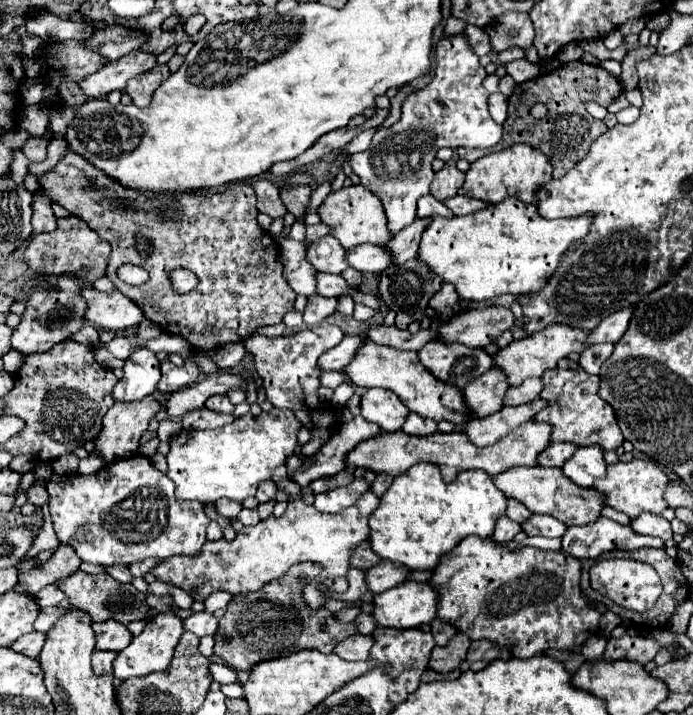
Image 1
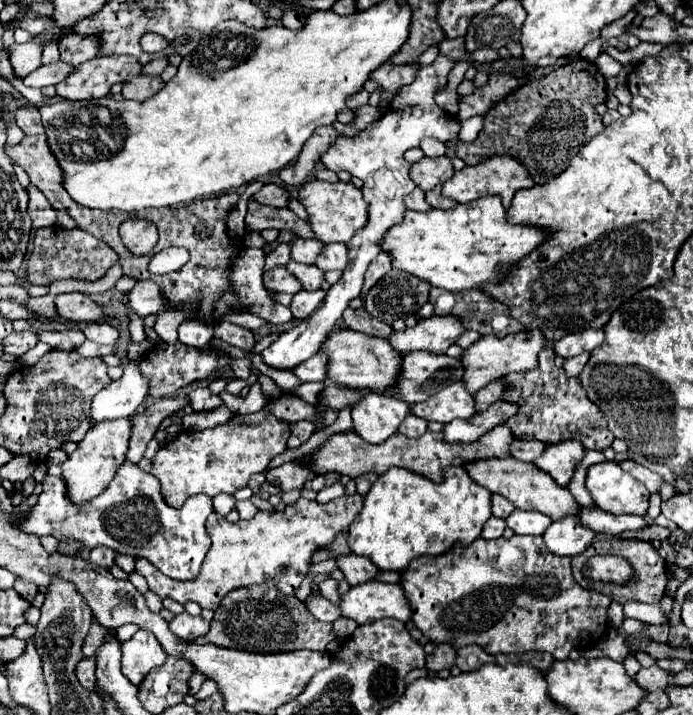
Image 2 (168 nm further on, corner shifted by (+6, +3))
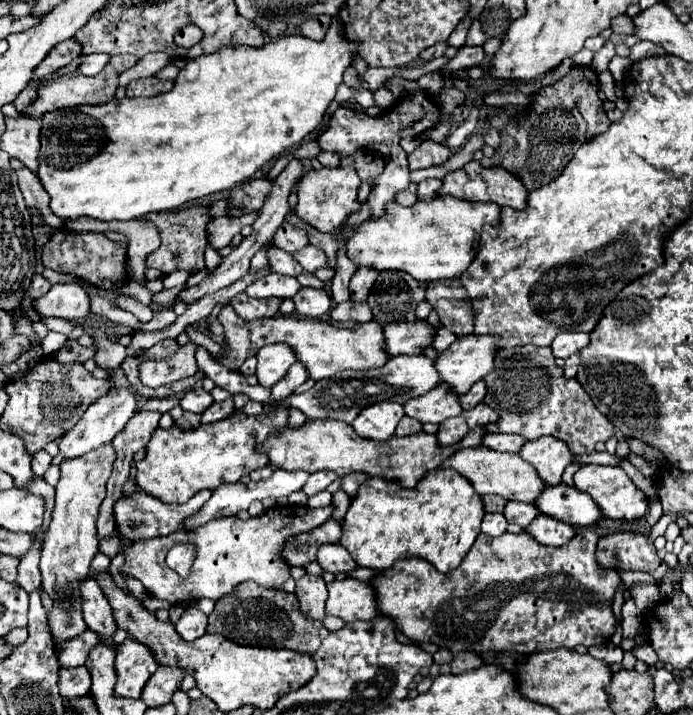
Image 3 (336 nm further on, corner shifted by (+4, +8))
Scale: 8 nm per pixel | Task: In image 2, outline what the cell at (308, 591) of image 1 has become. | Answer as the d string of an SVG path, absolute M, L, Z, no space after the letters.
M358 493L344 495L336 501L330 501L326 505L320 505L318 501L308 501L300 497L296 503L286 505L284 511L258 511L254 519L250 521L238 521L228 523L218 513L212 513L208 517L206 529L212 539L212 547L202 563L200 575L190 581L176 581L170 577L164 577L154 565L148 565L148 561L136 559L136 571L148 581L150 591L156 595L172 597L178 603L196 601L200 607L216 609L222 601L222 597L238 587L252 587L260 585L268 579L276 581L276 587L280 587L286 595L294 595L302 580L308 574L312 565L312 555L330 545L342 531L348 529L352 519L362 509L362 497Z

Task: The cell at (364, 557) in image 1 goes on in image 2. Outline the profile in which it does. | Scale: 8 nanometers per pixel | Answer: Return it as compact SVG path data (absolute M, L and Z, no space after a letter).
M340 533L340 537L336 537L336 541L332 541L332 545L328 545L328 549L320 549L320 553L316 553L314 563L326 561L326 559L338 559L338 557L346 557L350 555L350 547L348 547L348 533Z

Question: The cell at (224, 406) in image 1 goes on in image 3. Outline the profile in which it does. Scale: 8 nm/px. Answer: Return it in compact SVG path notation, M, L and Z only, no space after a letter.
M196 386L196 388L188 390L188 392L182 396L180 406L182 406L182 410L194 412L194 414L202 414L202 412L212 404L212 402L214 402L212 396L210 396L204 388Z

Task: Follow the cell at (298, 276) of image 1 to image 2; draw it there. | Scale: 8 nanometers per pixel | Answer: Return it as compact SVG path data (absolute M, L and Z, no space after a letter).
M278 265L264 273L264 287L278 293L290 293L290 295L302 291L300 281L296 281L296 277L286 269L286 265Z

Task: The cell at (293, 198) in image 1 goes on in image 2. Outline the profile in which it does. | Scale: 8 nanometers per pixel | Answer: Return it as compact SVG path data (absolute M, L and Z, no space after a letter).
M268 183L264 185L256 195L252 195L258 203L262 205L274 205L274 207L288 207L290 201L290 193L286 191L286 187L276 185L276 183Z

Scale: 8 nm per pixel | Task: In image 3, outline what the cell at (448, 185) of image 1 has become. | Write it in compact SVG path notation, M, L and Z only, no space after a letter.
M432 140L422 142L414 152L408 154L408 166L410 170L420 170L420 168L430 168L444 164L450 158L450 150L446 144L438 144Z

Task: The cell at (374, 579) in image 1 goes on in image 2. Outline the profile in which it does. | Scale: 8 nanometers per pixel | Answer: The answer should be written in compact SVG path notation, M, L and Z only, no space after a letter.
M360 555L340 557L340 559L336 559L336 563L352 587L372 581L380 573L380 569L376 569L376 565L372 565L372 561L368 561L368 557L360 557Z

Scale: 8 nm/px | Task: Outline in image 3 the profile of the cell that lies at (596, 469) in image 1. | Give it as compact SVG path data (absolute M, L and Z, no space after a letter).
M554 438L528 440L520 448L520 456L536 468L538 476L546 484L558 484L564 468L572 462L572 452L566 448L566 444L562 444L562 440Z

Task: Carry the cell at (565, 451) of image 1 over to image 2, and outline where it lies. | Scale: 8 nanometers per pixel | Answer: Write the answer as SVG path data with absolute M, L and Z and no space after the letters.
M518 439L516 445L512 445L512 457L520 461L536 461L544 451L546 451L544 441L528 441L528 439Z

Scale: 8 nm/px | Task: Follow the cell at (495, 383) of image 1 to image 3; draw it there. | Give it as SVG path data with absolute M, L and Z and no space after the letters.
M446 384L436 386L434 390L426 392L424 396L416 396L404 404L404 414L416 418L418 422L434 422L440 424L446 418L458 416L462 412L458 404L458 396L448 392Z

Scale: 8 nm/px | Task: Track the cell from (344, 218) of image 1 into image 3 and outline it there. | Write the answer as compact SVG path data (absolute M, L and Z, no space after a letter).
M350 166L312 170L298 180L298 204L294 208L294 214L302 222L310 224L312 228L316 228L320 232L332 232L346 220L348 214L352 214L360 208L360 204L356 200L360 184L362 184L362 180L358 178L356 170Z

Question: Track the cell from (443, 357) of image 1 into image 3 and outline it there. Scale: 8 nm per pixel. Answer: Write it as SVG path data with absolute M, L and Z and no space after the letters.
M414 354L414 356L396 356L388 358L388 362L382 368L374 370L346 370L338 372L338 376L332 376L328 380L318 380L308 392L304 394L292 394L286 400L280 400L278 404L290 404L292 408L298 408L306 416L322 418L322 420L342 420L346 424L352 424L352 420L360 414L360 410L368 408L370 404L378 402L398 402L404 404L414 396L422 396L428 390L436 388L438 372L434 372L434 360Z

